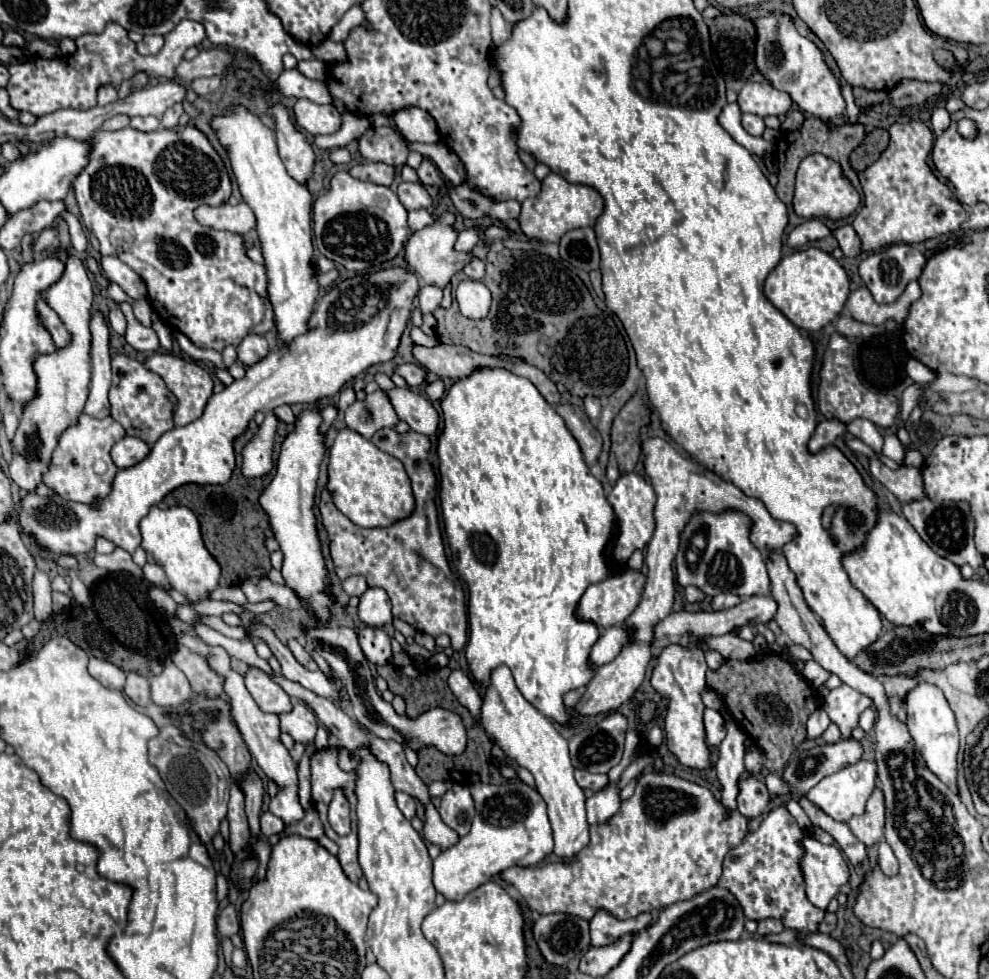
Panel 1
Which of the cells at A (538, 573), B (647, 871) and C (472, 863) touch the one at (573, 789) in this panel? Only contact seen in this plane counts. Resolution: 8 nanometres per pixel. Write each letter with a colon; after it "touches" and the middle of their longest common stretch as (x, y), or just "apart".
A: touches (518, 690)
B: touches (582, 849)
C: touches (547, 815)

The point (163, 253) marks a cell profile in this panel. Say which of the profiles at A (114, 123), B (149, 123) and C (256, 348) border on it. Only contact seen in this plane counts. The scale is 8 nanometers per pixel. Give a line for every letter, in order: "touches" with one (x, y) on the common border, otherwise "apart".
A: touches (114, 130)
B: touches (143, 130)
C: touches (249, 334)

